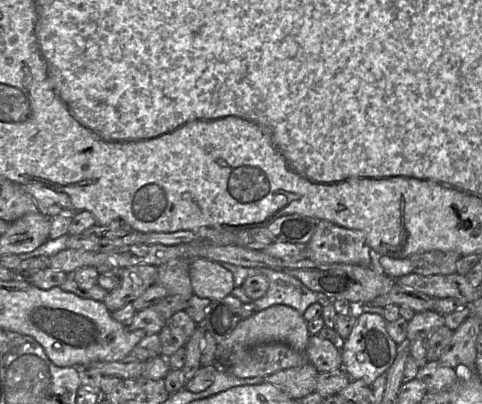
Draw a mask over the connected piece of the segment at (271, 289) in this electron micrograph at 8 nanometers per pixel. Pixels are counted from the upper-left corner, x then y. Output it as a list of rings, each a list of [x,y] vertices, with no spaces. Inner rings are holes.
[[[221,263],[234,278],[234,287],[242,286],[245,279],[255,275],[263,275],[269,282],[267,292],[259,299],[252,300],[254,306],[266,309],[273,305],[286,305],[304,314],[306,309],[317,302],[317,292],[307,288],[299,279],[270,268],[242,267],[230,263]]]

